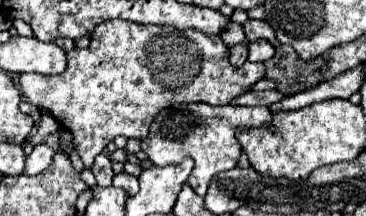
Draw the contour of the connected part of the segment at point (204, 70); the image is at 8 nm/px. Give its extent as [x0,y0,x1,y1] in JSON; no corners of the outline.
[19,19,265,167]

